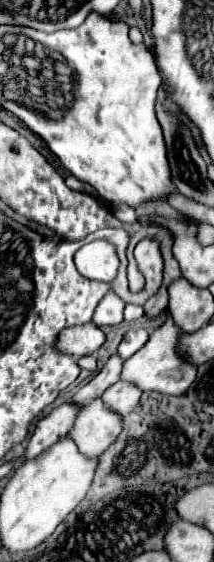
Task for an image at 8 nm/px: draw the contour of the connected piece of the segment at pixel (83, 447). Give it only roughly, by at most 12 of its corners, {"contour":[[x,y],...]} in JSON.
{"contour":[[96,399],[66,437],[96,459],[114,443],[122,417]]}

